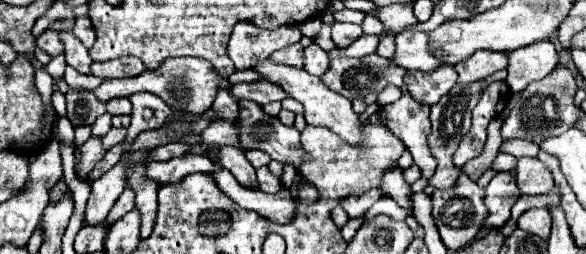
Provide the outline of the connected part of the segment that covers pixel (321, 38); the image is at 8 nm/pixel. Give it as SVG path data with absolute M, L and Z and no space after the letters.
M323 25L321 31L315 35L313 41L315 41L319 47L323 47L323 51L331 51L331 49L335 49L335 43L331 41L331 27L329 27L329 25Z

